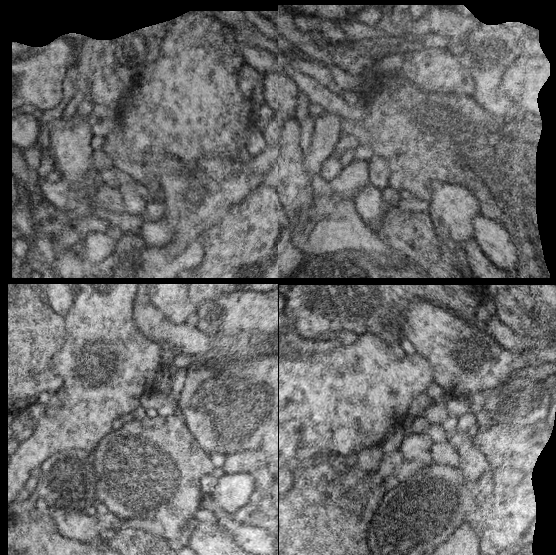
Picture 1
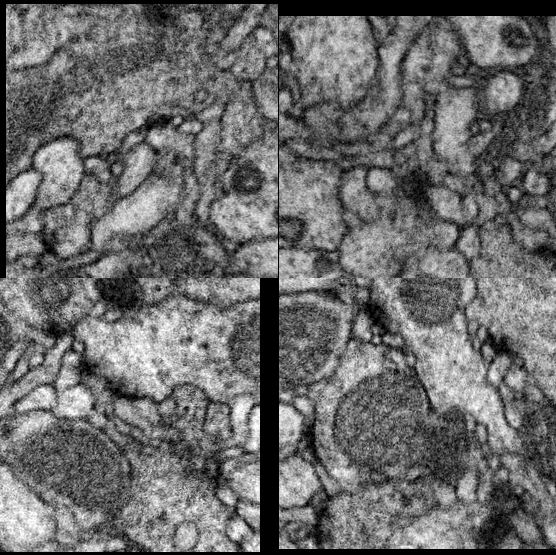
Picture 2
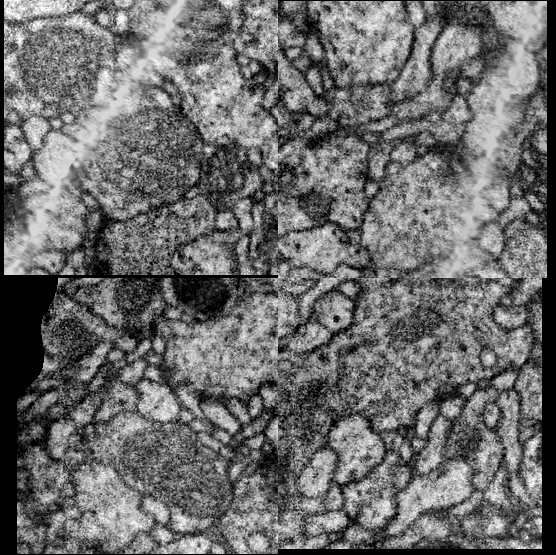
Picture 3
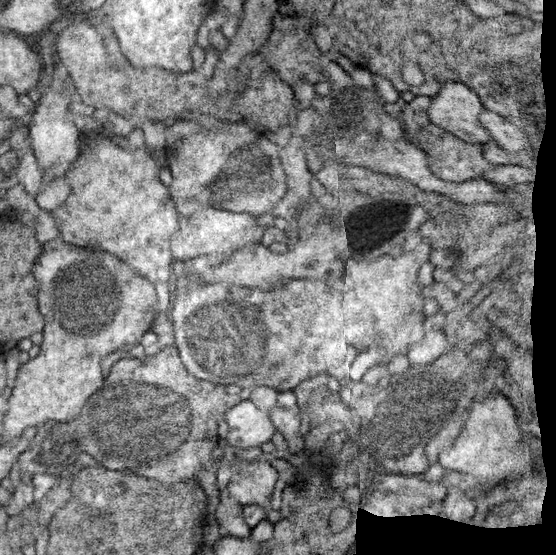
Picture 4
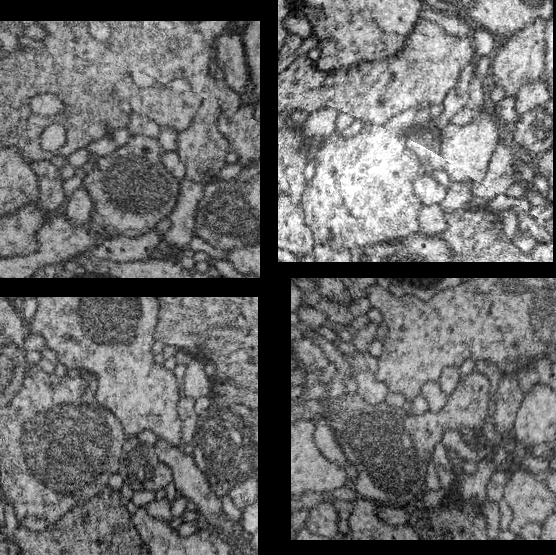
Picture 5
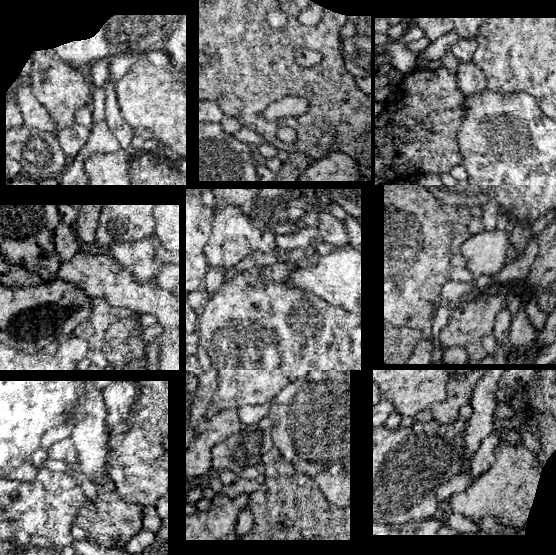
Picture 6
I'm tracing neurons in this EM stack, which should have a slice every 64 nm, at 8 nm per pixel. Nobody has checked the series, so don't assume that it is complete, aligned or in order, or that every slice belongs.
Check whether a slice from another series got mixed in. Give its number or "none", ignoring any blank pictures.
none

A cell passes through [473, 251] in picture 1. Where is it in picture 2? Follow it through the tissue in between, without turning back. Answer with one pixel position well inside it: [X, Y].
[33, 223]

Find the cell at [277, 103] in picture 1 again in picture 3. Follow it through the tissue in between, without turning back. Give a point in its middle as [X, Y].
[286, 36]

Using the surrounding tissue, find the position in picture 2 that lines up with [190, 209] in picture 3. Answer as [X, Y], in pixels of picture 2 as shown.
[415, 489]

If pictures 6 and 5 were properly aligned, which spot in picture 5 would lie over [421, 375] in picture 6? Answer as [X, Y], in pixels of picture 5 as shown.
[407, 358]

